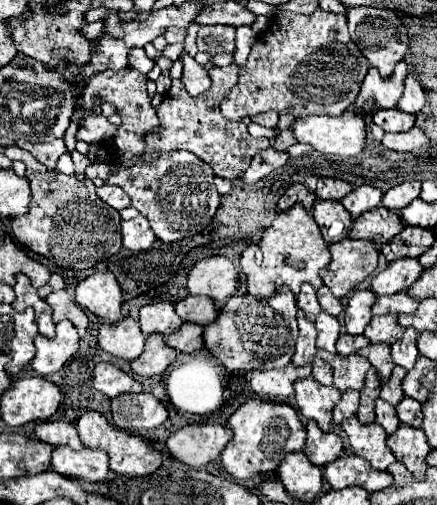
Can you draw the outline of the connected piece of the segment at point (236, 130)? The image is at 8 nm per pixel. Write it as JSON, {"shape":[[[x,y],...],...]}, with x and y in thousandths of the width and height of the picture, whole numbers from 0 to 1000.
{"shape":[[[529,125],[519,133],[483,137],[487,172],[483,172],[483,180],[474,180],[455,192],[437,192],[423,180],[423,172],[414,168],[414,160],[396,160],[391,176],[378,184],[378,196],[359,216],[373,255],[364,263],[336,267],[336,299],[332,299],[327,315],[341,319],[359,303],[391,299],[391,295],[428,295],[428,299],[446,303],[455,315],[465,315],[469,323],[478,323],[497,350],[510,350],[524,358],[551,350],[556,335],[565,335],[565,327],[574,323],[574,311],[584,311],[593,299],[616,291],[616,275],[584,275],[565,263],[561,244],[519,240],[506,228],[501,208],[506,208],[510,192],[519,192],[519,184],[542,164],[542,156],[538,156],[542,145],[547,145],[547,133],[538,125]]]}

